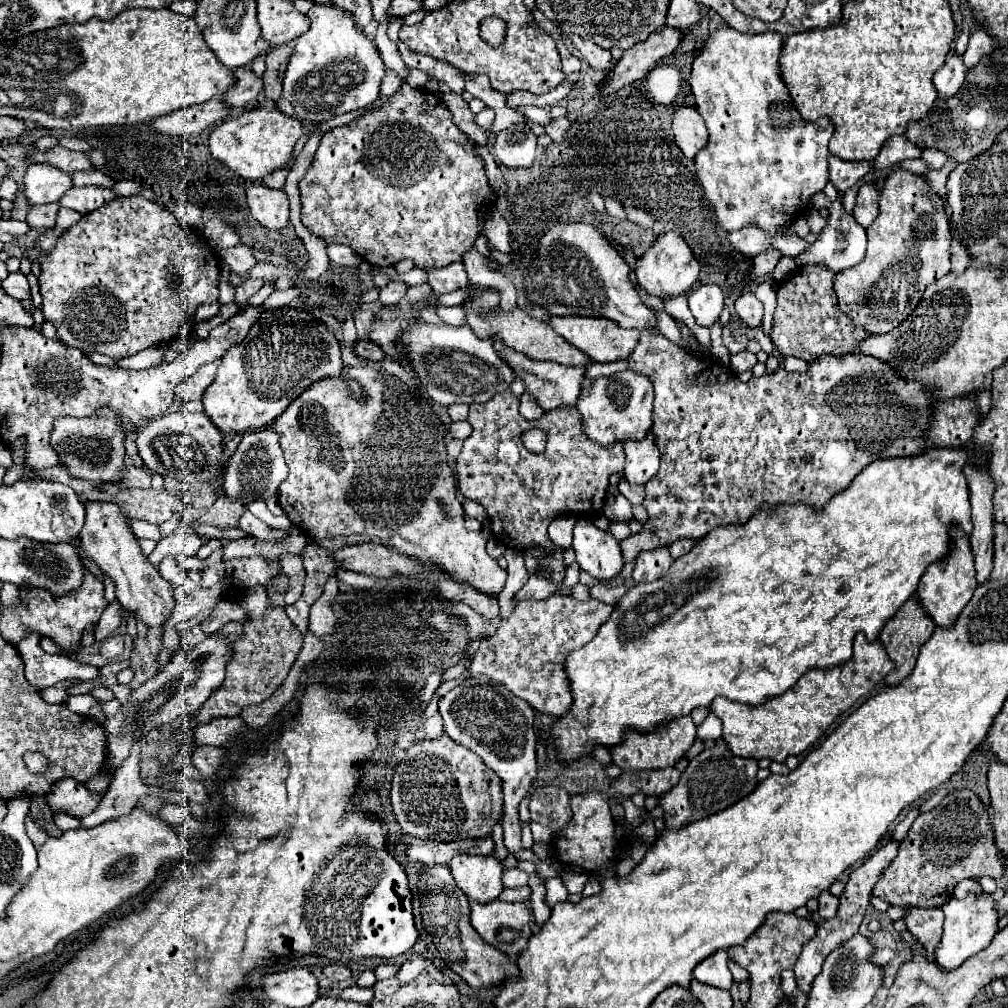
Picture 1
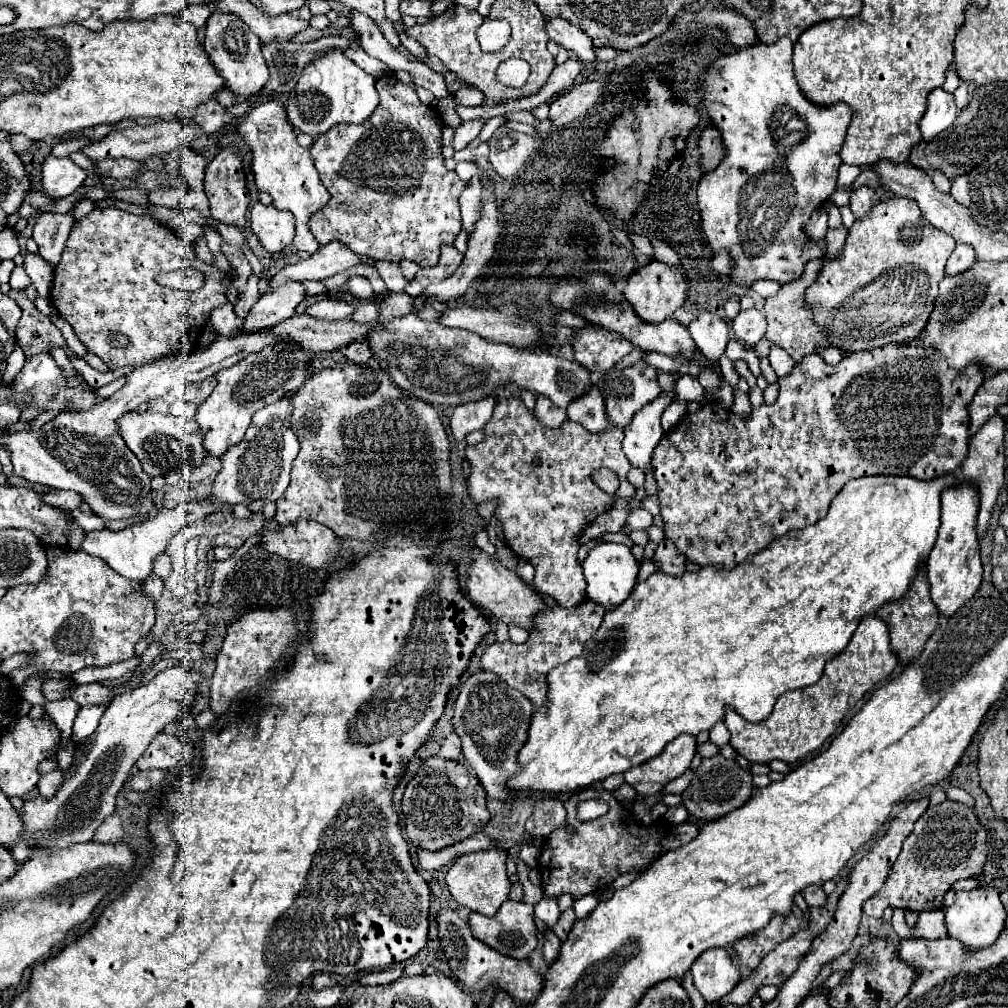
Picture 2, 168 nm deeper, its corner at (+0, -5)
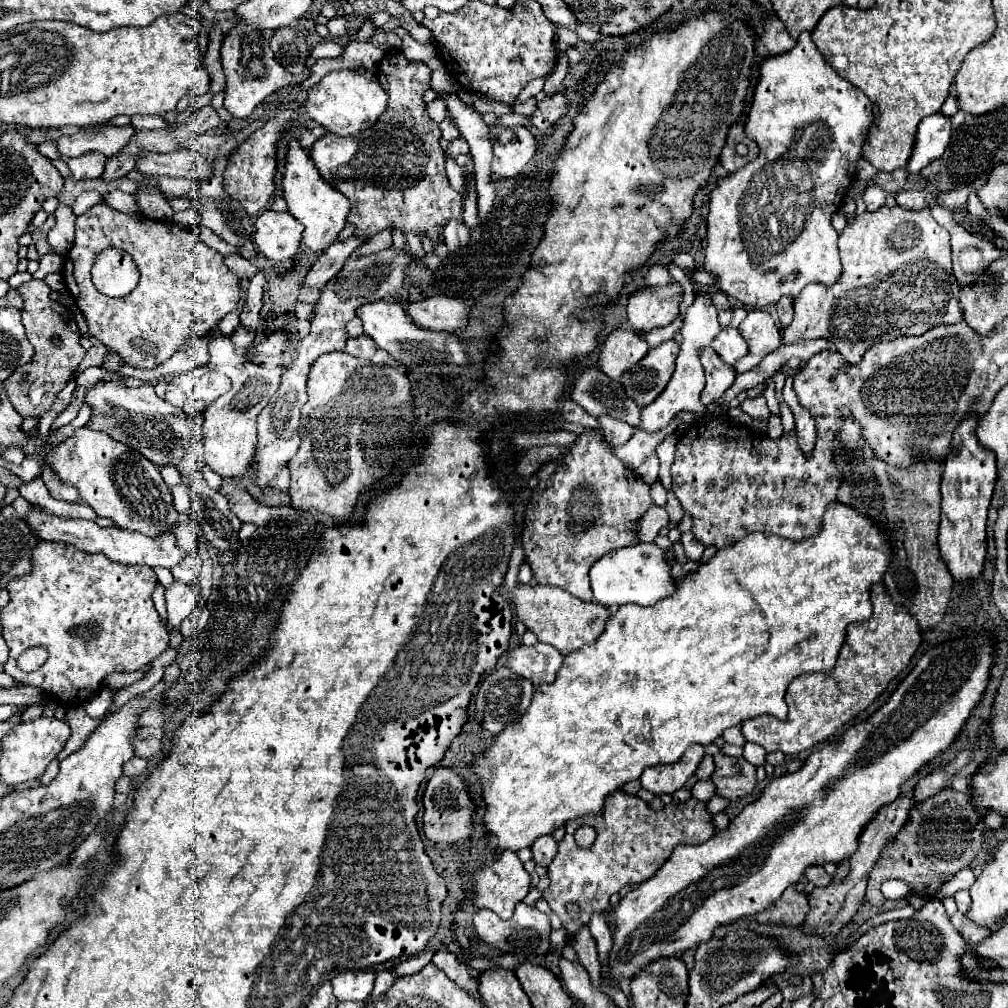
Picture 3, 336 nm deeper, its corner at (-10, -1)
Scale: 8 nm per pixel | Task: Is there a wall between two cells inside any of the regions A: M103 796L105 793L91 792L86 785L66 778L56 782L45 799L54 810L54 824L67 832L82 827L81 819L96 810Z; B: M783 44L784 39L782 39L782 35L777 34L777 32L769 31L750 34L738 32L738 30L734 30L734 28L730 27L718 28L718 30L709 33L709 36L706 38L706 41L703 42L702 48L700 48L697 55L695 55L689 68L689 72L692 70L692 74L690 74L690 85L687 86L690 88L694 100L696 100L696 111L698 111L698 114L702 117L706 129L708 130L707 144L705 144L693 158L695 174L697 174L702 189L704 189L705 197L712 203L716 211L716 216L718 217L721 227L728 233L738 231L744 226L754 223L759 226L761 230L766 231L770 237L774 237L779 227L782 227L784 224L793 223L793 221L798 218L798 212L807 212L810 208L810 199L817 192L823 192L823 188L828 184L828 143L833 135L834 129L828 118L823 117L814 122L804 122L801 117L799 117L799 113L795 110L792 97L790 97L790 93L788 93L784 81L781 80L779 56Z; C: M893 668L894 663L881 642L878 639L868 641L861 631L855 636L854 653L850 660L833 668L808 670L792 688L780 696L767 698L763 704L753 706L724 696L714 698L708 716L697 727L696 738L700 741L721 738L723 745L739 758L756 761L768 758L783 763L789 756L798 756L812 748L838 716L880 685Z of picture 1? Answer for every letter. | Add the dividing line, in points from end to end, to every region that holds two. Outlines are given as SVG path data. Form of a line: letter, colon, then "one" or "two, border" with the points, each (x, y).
A: two, border (54, 811), (62, 811), (80, 819)
B: one
C: two, border (710, 712), (721, 721), (721, 737)

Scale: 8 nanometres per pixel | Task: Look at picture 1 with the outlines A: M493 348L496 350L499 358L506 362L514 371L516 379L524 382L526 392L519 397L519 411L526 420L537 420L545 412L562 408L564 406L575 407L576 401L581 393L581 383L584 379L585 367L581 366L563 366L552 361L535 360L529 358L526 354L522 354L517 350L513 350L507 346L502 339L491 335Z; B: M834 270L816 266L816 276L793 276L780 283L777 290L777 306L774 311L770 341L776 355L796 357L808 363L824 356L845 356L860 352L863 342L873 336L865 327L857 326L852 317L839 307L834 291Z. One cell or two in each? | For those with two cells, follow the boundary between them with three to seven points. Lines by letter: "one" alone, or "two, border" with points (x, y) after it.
A: two, border (525, 393), (529, 393), (545, 411)
B: one

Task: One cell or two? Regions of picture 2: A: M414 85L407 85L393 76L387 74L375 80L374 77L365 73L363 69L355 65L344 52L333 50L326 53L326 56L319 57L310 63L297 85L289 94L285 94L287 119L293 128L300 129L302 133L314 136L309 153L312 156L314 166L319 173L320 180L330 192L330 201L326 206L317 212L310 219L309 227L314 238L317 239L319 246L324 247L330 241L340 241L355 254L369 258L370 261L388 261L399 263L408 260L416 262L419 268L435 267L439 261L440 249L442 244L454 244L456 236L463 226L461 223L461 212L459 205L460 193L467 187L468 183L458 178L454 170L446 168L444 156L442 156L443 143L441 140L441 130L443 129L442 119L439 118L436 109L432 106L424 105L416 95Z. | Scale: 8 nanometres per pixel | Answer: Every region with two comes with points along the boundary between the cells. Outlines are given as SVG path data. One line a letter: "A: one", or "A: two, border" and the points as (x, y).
A: two, border (375, 80), (378, 103), (370, 116), (357, 123), (338, 123), (315, 137)

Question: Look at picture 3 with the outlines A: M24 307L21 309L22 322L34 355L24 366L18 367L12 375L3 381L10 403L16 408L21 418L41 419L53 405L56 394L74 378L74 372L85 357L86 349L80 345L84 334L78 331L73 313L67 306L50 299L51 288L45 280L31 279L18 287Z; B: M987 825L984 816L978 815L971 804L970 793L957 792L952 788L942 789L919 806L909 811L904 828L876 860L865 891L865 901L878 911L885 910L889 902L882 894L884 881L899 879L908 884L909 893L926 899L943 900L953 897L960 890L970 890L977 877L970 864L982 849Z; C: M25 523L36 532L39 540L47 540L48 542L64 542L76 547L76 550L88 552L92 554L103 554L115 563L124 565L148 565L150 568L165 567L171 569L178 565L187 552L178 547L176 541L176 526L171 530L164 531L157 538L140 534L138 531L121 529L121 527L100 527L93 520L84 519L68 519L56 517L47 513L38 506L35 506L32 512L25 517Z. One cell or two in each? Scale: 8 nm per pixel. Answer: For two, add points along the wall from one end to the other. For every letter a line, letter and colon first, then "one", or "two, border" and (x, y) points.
A: one
B: two, border (968, 868), (960, 869), (935, 894), (935, 897)
C: one

